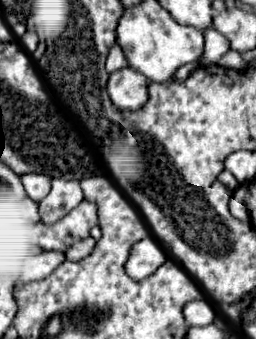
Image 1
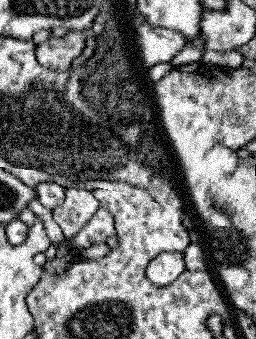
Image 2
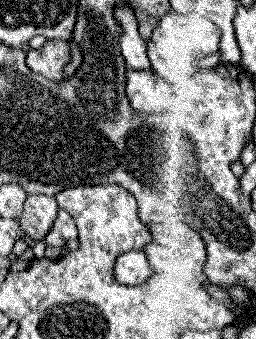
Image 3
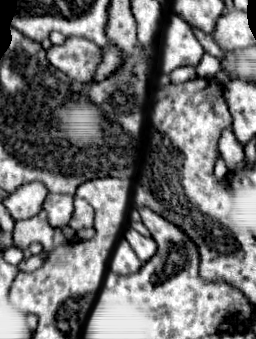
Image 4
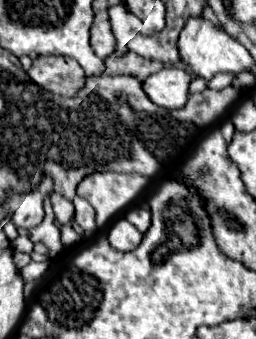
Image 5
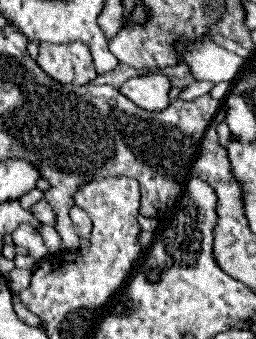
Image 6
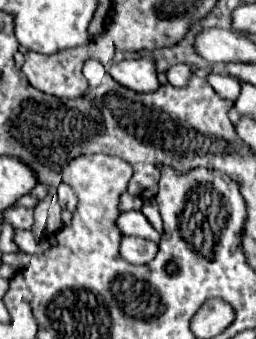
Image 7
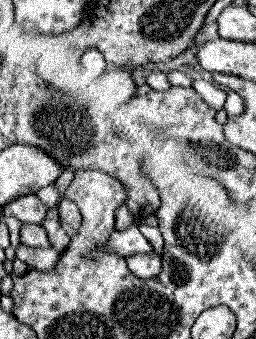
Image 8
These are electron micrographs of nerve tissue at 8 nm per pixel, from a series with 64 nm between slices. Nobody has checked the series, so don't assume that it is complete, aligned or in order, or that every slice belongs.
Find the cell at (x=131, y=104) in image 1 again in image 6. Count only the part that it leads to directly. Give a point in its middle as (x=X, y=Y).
(x=151, y=92)

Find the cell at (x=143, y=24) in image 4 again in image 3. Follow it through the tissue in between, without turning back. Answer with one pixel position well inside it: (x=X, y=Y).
(x=131, y=46)

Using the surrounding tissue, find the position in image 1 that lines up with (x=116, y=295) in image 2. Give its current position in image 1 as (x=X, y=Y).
(x=100, y=291)

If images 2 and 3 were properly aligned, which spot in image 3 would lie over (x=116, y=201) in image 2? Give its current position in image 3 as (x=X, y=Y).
(x=79, y=202)

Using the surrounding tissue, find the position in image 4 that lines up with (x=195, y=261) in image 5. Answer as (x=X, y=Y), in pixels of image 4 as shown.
(x=187, y=285)

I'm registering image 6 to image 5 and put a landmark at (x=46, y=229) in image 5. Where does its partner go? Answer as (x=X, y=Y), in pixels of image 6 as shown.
(x=29, y=230)

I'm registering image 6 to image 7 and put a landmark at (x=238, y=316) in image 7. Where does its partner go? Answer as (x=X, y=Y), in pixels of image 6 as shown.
(x=221, y=321)

